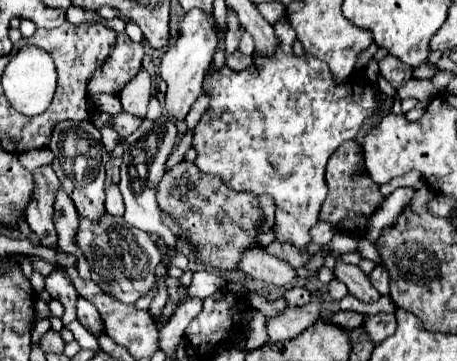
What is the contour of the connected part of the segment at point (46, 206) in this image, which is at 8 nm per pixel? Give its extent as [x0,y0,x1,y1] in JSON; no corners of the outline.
[26,166,62,252]

